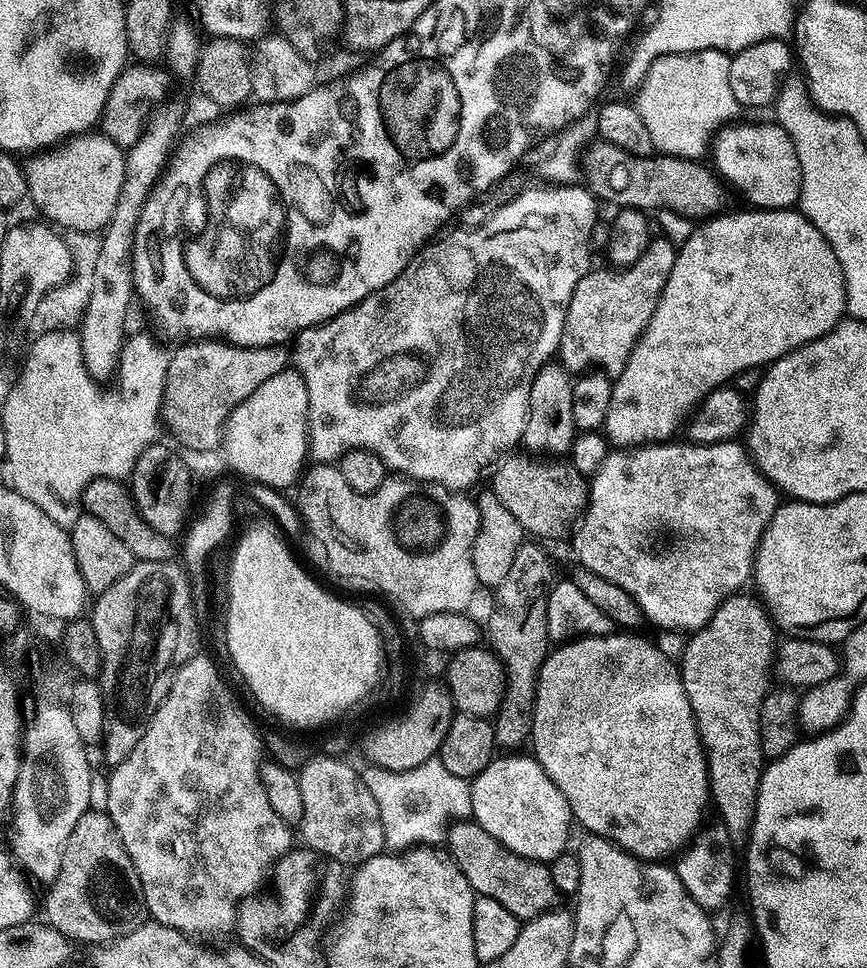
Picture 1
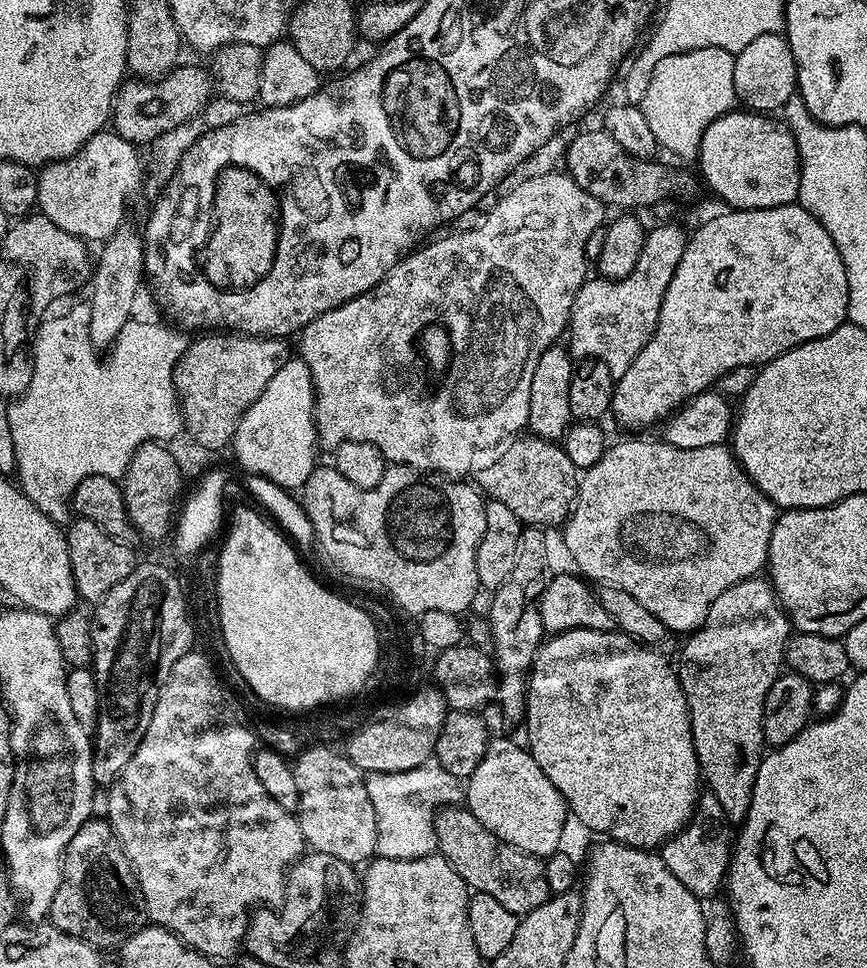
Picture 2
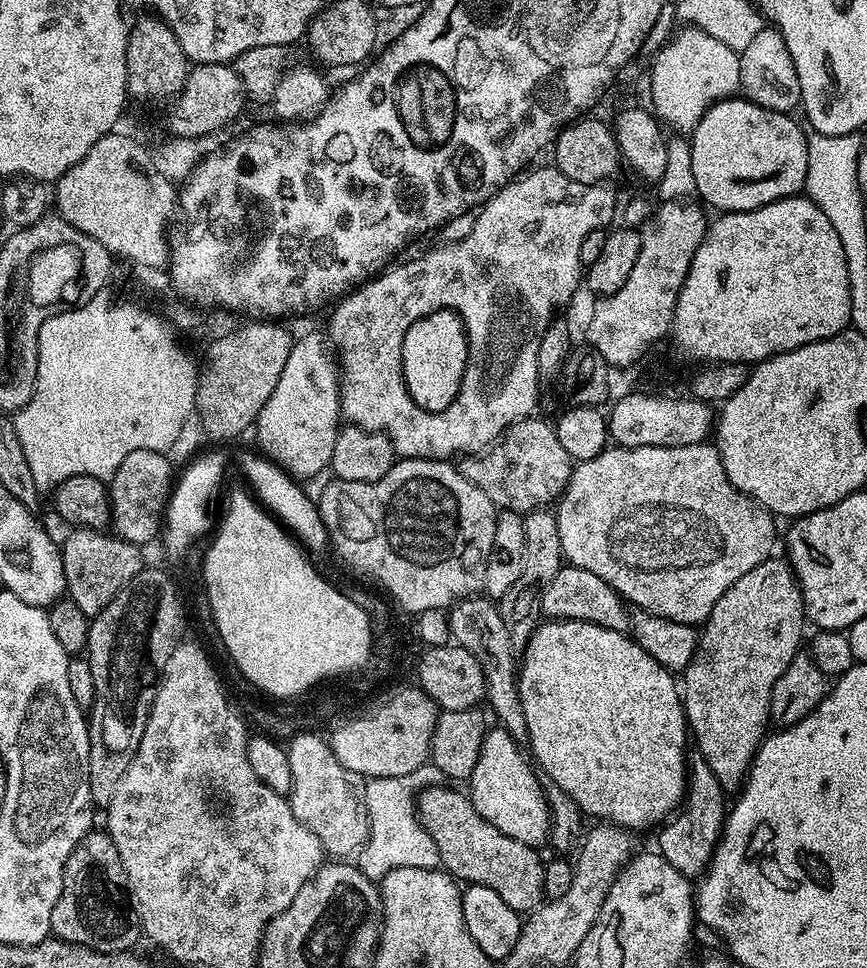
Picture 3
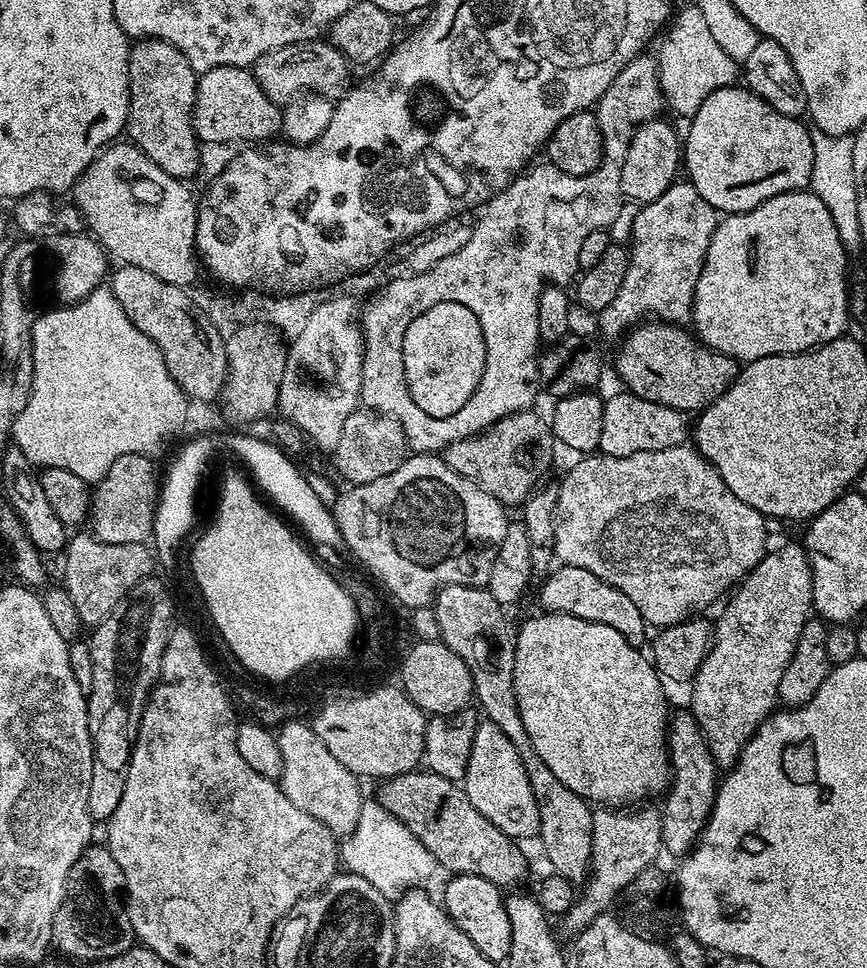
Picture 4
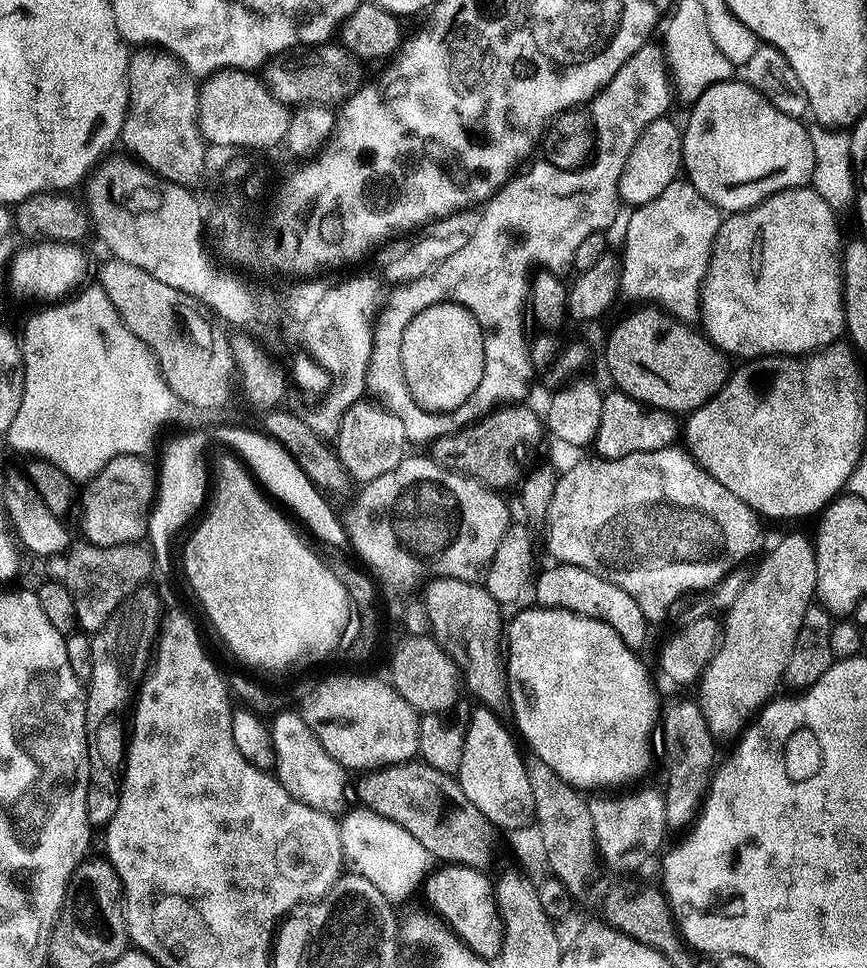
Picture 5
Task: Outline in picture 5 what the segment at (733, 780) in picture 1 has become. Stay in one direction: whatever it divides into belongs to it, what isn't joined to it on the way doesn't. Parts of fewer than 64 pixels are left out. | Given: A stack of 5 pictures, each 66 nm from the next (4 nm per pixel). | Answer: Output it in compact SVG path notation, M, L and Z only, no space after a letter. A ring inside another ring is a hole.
M792 532L781 538L780 545L765 558L764 565L760 568L760 577L757 580L756 577L749 579L740 597L728 609L728 621L724 620L722 624L722 647L711 657L712 665L707 665L698 684L698 703L713 736L739 737L756 713L777 695L776 687L781 687L790 654L794 654L798 630L802 630L802 618L806 618L806 610L817 599L818 570L819 562L813 537Z

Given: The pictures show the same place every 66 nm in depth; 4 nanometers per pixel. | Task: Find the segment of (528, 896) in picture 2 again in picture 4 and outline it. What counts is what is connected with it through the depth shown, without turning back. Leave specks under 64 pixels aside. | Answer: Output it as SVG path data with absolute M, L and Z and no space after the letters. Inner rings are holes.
M413 770L387 777L381 784L384 785L380 788L378 803L401 820L410 834L414 834L414 838L434 854L443 871L445 868L448 874L458 876L474 874L486 878L486 882L494 882L501 890L523 885L520 883L528 876L528 860L520 849L523 847L513 837L498 830L490 818L478 814L474 802L470 802L457 781L427 770Z

